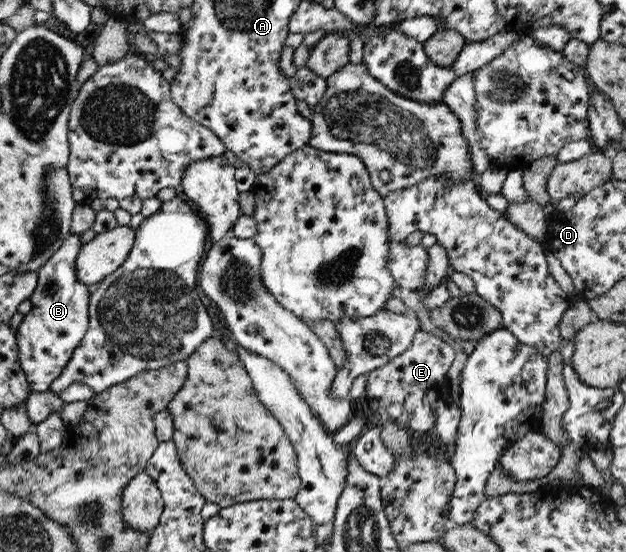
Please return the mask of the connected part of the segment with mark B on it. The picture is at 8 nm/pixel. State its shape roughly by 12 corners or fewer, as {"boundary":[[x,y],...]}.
{"boundary":[[79,235],[36,271],[16,328],[30,391],[61,375],[89,324]]}

